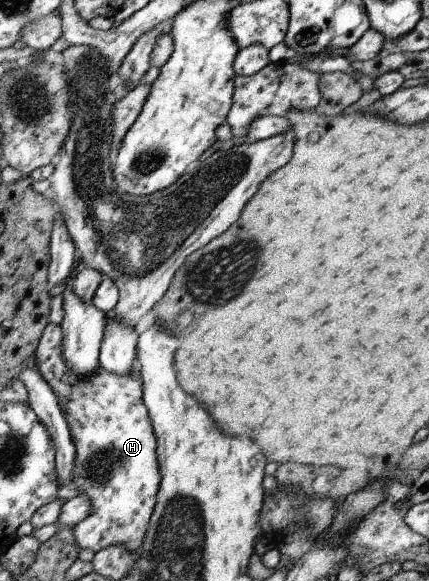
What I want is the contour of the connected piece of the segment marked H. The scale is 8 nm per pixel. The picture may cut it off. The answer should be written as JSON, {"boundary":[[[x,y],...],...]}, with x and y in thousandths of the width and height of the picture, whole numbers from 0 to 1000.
{"boundary":[[[112,554],[79,608],[79,632],[135,683],[135,695],[149,707],[154,726],[175,768],[175,793],[166,809],[166,840],[175,838],[212,864],[210,885],[170,905],[179,941],[212,945],[217,952],[287,940],[315,955],[340,923],[371,842],[371,799],[364,785],[364,749],[359,747],[343,699],[331,685],[331,649],[324,632],[294,644],[270,644],[231,633],[210,647],[172,644],[145,609],[142,561]]]}

